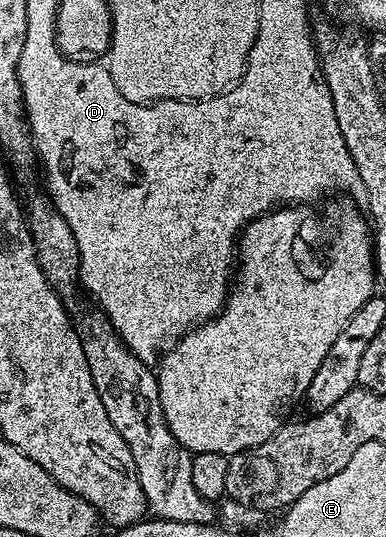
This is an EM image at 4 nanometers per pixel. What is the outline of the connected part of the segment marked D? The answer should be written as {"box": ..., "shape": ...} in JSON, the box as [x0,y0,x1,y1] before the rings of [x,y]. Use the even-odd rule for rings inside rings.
{"box":[19,36,361,366],"shape":[[[279,36],[279,48],[273,48],[269,56],[269,40],[257,40],[261,56],[253,56],[251,78],[229,101],[219,102],[217,98],[203,101],[196,110],[187,106],[161,104],[161,108],[133,108],[133,104],[119,102],[112,78],[104,63],[94,62],[82,66],[63,62],[55,54],[55,48],[29,48],[29,56],[19,58],[19,82],[25,99],[25,113],[29,118],[29,132],[33,136],[33,147],[37,149],[40,167],[45,167],[45,188],[48,199],[57,213],[71,226],[79,246],[81,271],[79,284],[93,295],[98,309],[108,316],[113,329],[121,335],[121,341],[143,361],[153,366],[159,357],[174,342],[181,339],[190,328],[212,320],[229,296],[231,281],[235,276],[235,257],[239,252],[239,237],[245,227],[258,216],[274,211],[278,206],[301,206],[306,202],[317,202],[324,192],[333,187],[357,188],[361,183],[359,170],[343,142],[339,122],[335,122],[335,110],[329,88],[321,74],[317,50],[313,40],[301,40],[301,36]]]}

